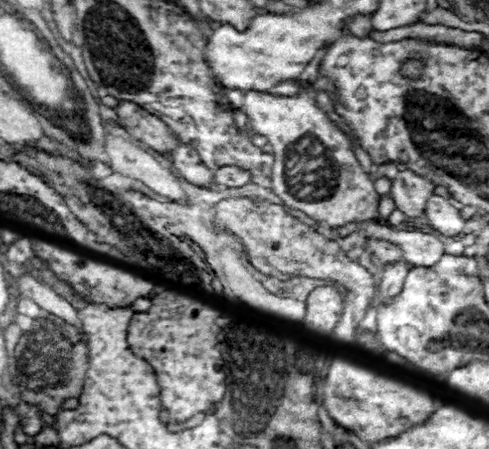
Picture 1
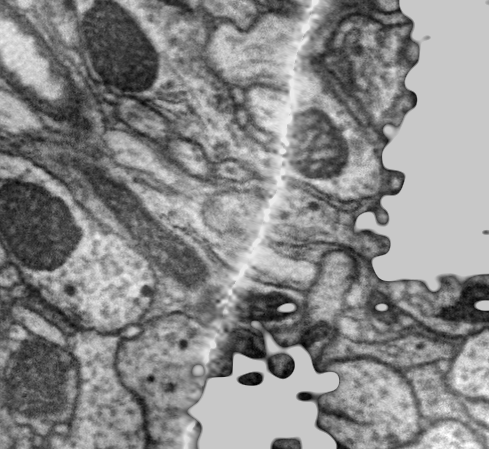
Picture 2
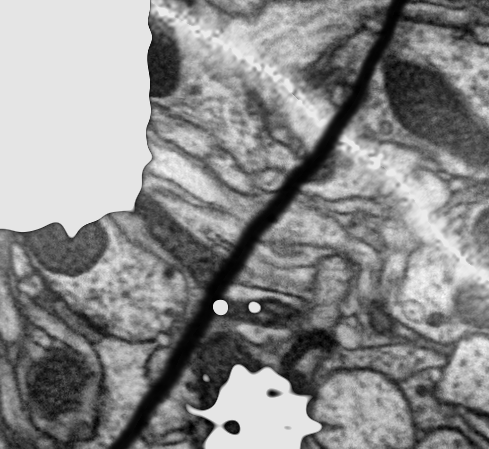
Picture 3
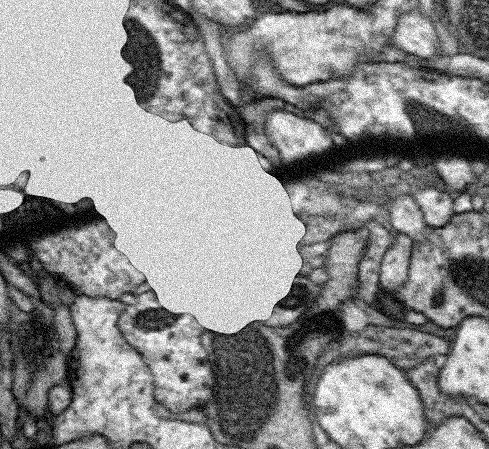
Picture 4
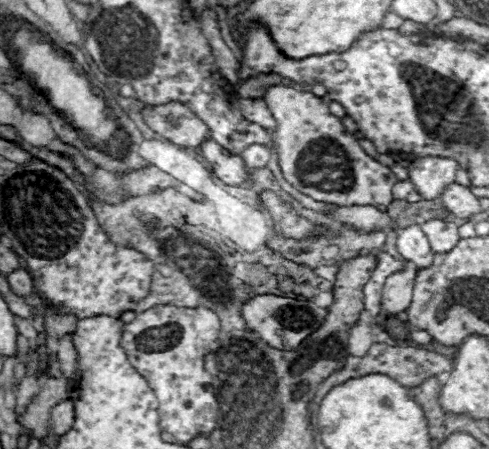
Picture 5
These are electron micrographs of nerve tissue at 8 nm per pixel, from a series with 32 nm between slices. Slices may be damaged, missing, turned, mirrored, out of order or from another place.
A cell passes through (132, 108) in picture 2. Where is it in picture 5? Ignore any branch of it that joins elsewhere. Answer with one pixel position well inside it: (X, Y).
(176, 123)

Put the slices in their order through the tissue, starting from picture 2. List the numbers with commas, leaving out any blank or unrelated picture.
2, 1, 3, 4, 5

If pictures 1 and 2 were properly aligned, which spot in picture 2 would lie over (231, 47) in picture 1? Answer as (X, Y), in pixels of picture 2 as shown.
(233, 43)

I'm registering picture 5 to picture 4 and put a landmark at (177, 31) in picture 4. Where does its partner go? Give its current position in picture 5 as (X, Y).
(175, 13)

